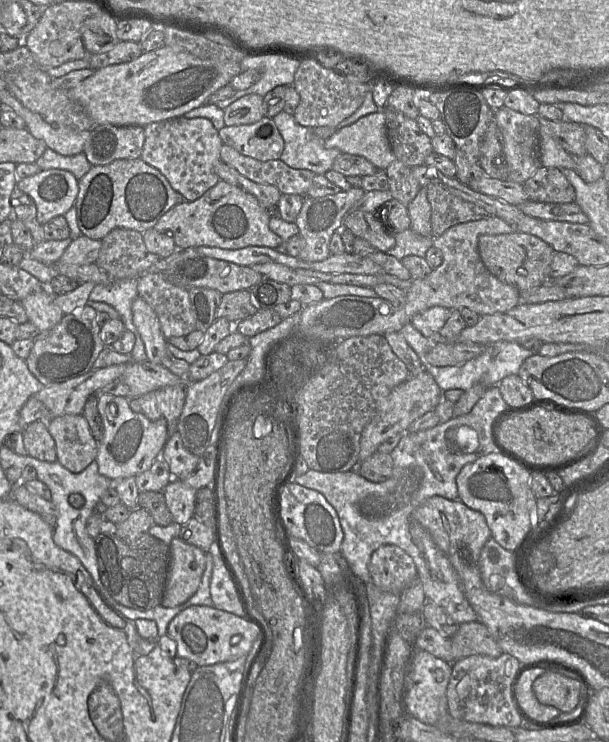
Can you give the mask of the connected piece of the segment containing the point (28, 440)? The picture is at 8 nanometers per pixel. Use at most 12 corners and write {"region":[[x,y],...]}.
{"region":[[36,420],[22,432],[27,455],[57,460],[46,421]]}

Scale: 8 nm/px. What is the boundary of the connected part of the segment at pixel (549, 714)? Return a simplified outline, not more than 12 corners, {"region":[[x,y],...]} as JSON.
{"region":[[558,667],[525,668],[513,687],[520,711],[538,720],[563,713],[540,703],[533,692],[535,679]]}

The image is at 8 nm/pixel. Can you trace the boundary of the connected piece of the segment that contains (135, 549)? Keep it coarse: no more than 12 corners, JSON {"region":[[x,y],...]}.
{"region":[[150,534],[94,543],[108,597],[139,611],[161,605],[170,545]]}

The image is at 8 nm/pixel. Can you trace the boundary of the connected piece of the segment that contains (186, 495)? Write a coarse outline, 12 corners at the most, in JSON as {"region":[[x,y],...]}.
{"region":[[173,478],[163,494],[173,522],[194,517],[196,492]]}

